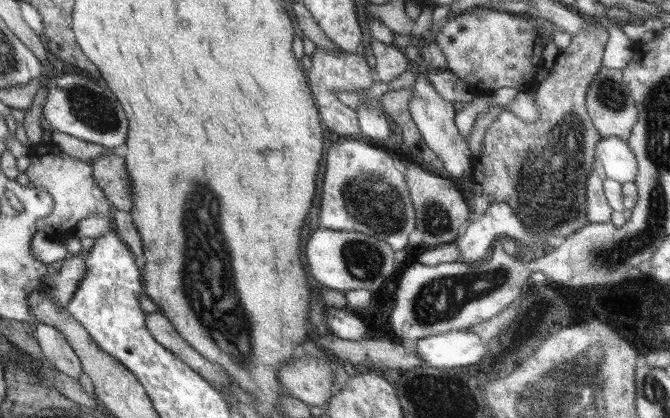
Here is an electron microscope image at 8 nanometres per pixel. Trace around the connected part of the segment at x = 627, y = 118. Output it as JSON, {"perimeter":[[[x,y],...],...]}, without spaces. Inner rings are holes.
{"perimeter":[[[603,66],[598,76],[591,82],[586,99],[588,114],[591,115],[592,122],[596,122],[599,126],[599,133],[604,135],[604,138],[613,136],[627,141],[632,134],[632,127],[639,120],[639,108],[635,105],[635,99],[623,76],[623,70]]]}

